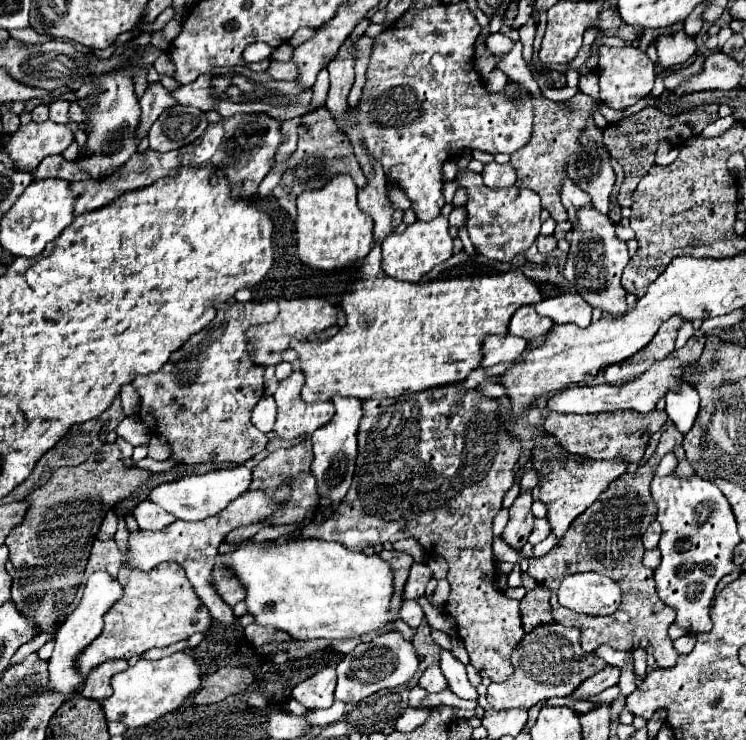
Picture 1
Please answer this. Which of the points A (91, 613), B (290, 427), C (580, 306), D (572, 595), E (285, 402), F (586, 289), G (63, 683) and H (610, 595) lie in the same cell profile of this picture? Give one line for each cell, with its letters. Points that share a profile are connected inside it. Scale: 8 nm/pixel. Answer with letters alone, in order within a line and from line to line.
A G
B E
C
D H
F

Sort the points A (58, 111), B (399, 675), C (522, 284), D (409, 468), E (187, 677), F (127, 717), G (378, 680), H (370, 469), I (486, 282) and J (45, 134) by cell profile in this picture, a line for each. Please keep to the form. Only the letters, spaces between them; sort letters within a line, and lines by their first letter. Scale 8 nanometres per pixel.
A
B G
C I
D H
E F
J

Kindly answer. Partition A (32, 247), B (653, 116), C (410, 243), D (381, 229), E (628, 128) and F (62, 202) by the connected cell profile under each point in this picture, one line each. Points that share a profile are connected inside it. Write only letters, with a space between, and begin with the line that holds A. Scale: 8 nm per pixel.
A F
B E
C
D

